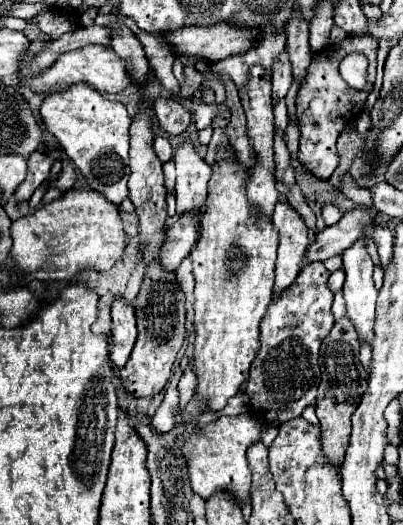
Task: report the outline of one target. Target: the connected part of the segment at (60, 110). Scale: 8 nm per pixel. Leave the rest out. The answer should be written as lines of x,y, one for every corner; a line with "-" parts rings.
74,85
64,91
48,95
40,105
42,121
48,131
60,141
68,157
84,175
86,183
106,195
114,205
120,205
128,197
128,152
131,118
120,101
104,99
90,85

